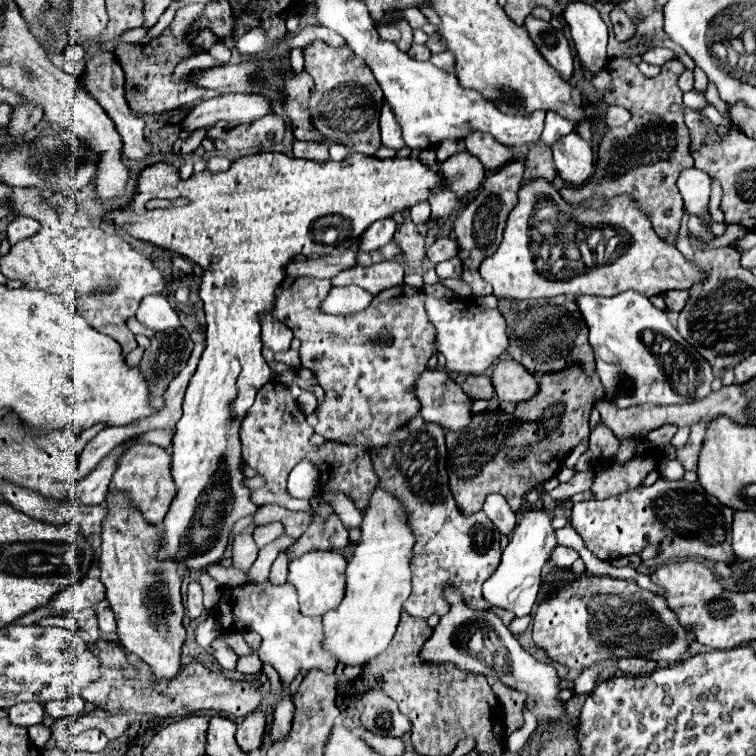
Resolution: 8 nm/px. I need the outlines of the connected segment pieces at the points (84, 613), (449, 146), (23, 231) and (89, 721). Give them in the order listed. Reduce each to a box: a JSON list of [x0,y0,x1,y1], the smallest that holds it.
[[73,608,99,642],[435,140,465,162],[7,216,39,244],[69,708,131,740]]

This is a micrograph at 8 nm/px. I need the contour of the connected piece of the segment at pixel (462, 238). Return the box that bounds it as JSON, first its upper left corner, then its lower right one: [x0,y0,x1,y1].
[455,148,525,296]

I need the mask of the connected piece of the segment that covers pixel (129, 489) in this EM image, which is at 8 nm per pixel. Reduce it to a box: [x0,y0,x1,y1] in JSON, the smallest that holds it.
[109,444,175,524]

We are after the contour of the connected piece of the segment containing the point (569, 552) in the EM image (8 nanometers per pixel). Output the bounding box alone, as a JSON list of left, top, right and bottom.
[551,546,579,568]

